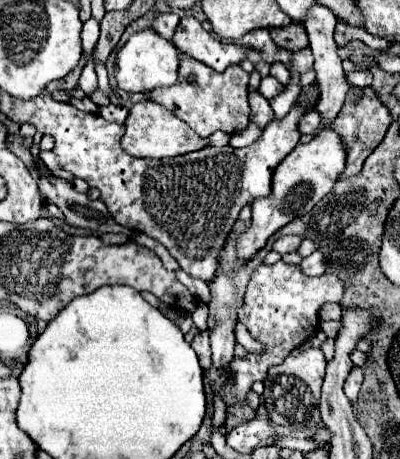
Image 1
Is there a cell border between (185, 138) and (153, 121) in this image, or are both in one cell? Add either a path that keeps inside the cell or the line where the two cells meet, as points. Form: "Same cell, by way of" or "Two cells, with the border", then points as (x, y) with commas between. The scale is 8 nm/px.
Same cell, by way of (166, 134)

